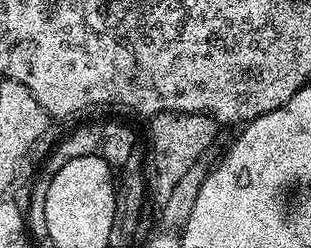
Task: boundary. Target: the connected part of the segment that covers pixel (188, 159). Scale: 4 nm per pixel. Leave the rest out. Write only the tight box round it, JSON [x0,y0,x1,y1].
[145,111,218,204]

